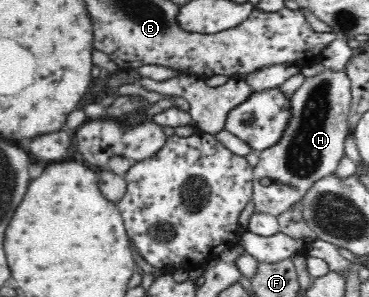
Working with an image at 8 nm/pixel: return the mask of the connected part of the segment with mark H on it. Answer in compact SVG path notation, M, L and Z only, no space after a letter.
M325 69L322 74L313 76L312 78L306 78L305 82L303 82L303 85L295 93L293 93L293 96L290 99L290 111L292 113L292 116L291 118L289 118L289 126L283 131L283 134L281 135L281 138L277 144L274 144L272 147L266 148L265 150L257 153L259 160L253 170L254 190L253 196L251 196L251 200L253 200L255 204L255 213L262 212L269 213L273 216L279 216L282 212L288 211L289 207L292 204L296 204L297 202L299 202L300 198L307 192L309 192L311 188L313 188L313 185L315 184L315 182L317 182L317 180L323 178L324 176L332 175L333 173L335 173L335 170L337 170L337 165L339 164L339 160L341 160L343 156L346 156L346 154L344 153L344 140L347 138L348 135L348 117L351 102L352 94L350 88L350 81L345 71L335 72L329 69Z

